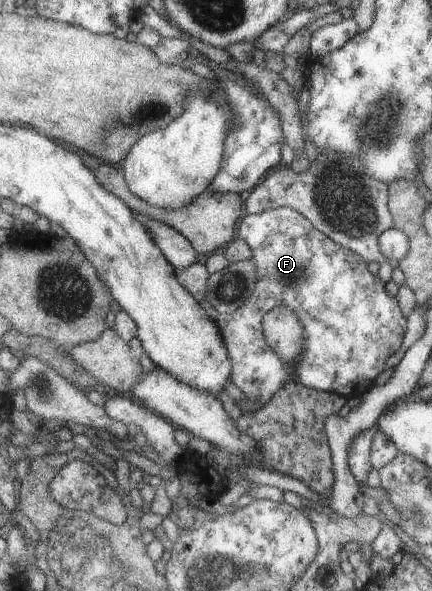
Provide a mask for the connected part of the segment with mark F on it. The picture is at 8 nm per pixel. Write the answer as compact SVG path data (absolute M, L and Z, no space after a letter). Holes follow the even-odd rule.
M278 207L278 208L273 208L270 210L265 210L262 211L261 213L258 214L247 214L244 213L243 216L240 218L238 223L236 224L236 235L235 237L241 238L245 243L249 246L250 249L250 259L251 263L253 263L254 268L255 268L255 283L254 283L254 288L253 291L251 292L251 295L245 300L245 303L241 305L240 308L237 308L233 313L230 314L217 314L215 315L215 310L211 309L205 301L201 301L199 305L203 307L203 311L207 313L209 316L210 320L213 320L216 323L216 326L219 328L219 331L221 332L221 337L223 340L223 343L225 344L226 347L226 352L228 353L228 358L230 359L230 366L231 366L231 373L229 376L229 379L231 383L236 387L238 387L242 393L245 395L246 398L248 398L251 401L259 399L263 399L263 401L268 402L269 399L271 399L271 396L284 385L285 379L287 379L287 375L292 373L292 369L294 370L294 379L301 383L301 385L304 385L306 388L311 388L320 392L329 392L329 393L337 393L339 395L342 395L345 399L349 399L352 401L357 401L360 396L362 396L365 391L367 391L371 386L374 385L375 378L381 371L383 371L383 367L385 367L385 360L395 353L397 349L399 349L399 346L401 345L401 339L403 339L403 333L405 333L405 325L407 325L407 320L403 315L401 314L401 311L399 310L399 307L397 306L397 299L396 297L390 297L385 293L385 287L384 284L379 280L377 276L372 275L368 270L367 270L367 263L366 261L363 261L361 257L359 257L356 253L353 253L352 251L349 251L348 249L345 249L344 247L341 247L340 245L337 245L336 243L333 243L326 235L323 235L320 231L317 231L298 211L295 211L294 209L288 208L288 207ZM277 306L285 306L297 319L301 322L301 325L303 326L303 331L302 331L302 336L303 336L303 343L302 346L300 347L299 353L294 357L294 366L292 369L290 368L289 364L286 364L276 353L273 351L266 342L266 339L264 338L263 332L261 330L261 323L262 323L262 315L266 312L269 311L271 308Z

